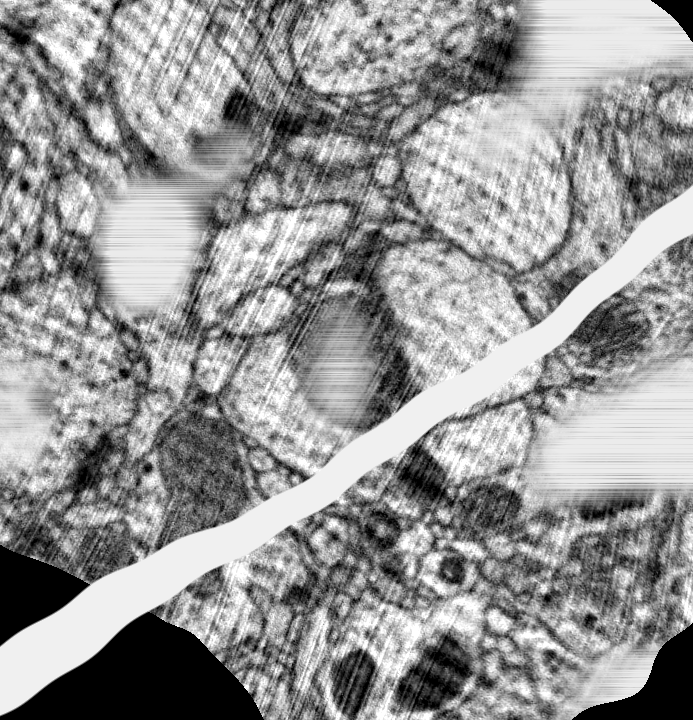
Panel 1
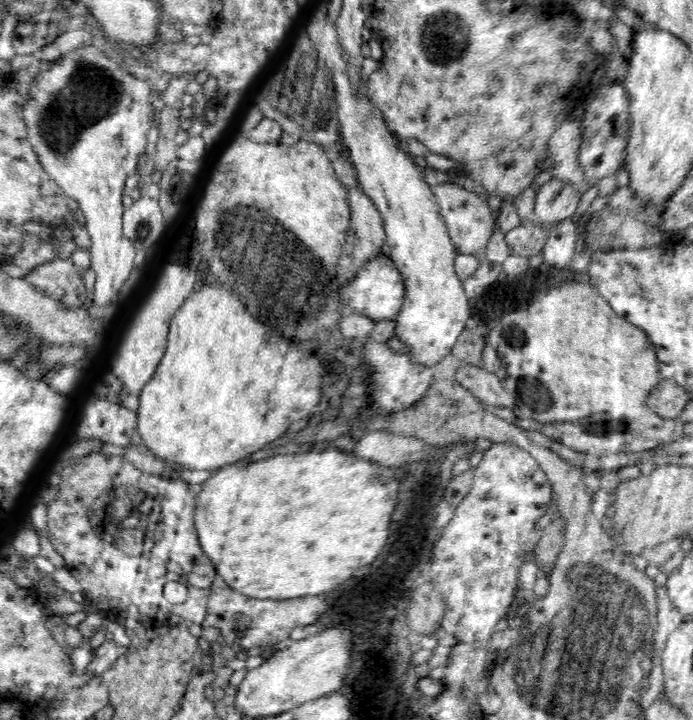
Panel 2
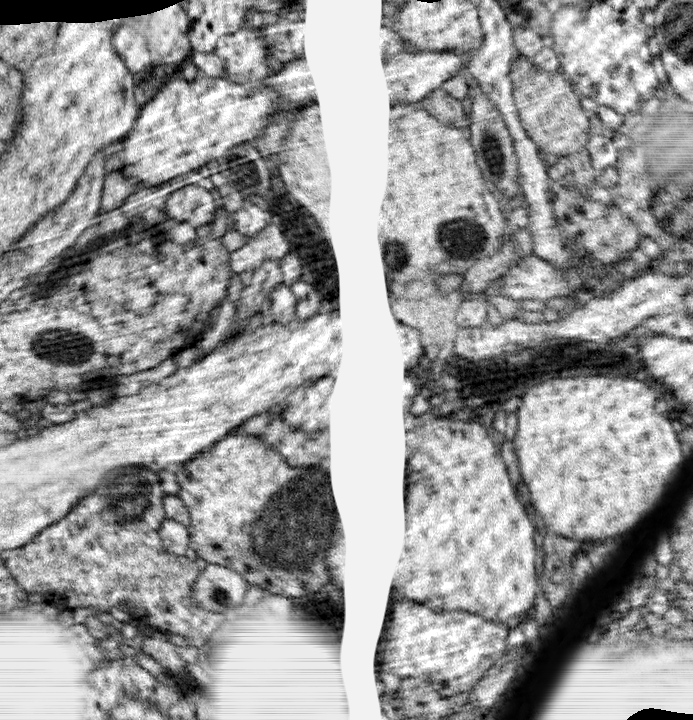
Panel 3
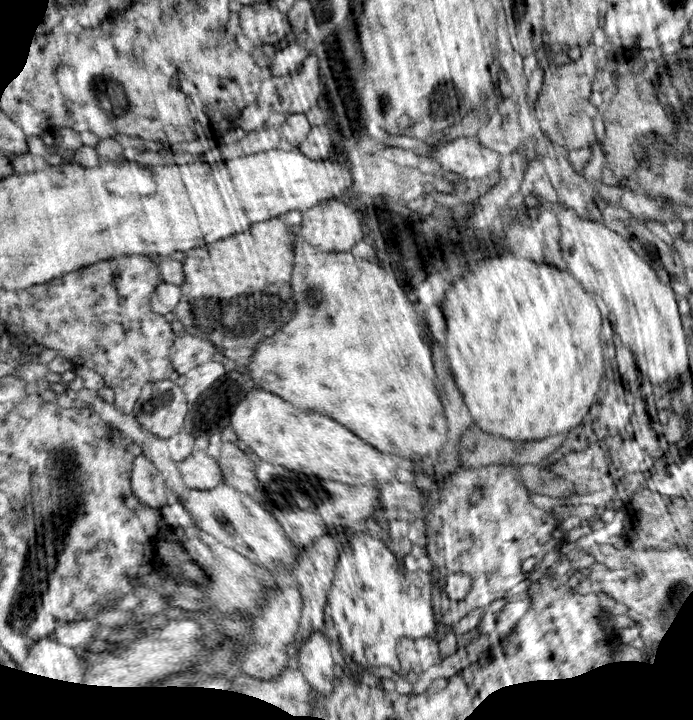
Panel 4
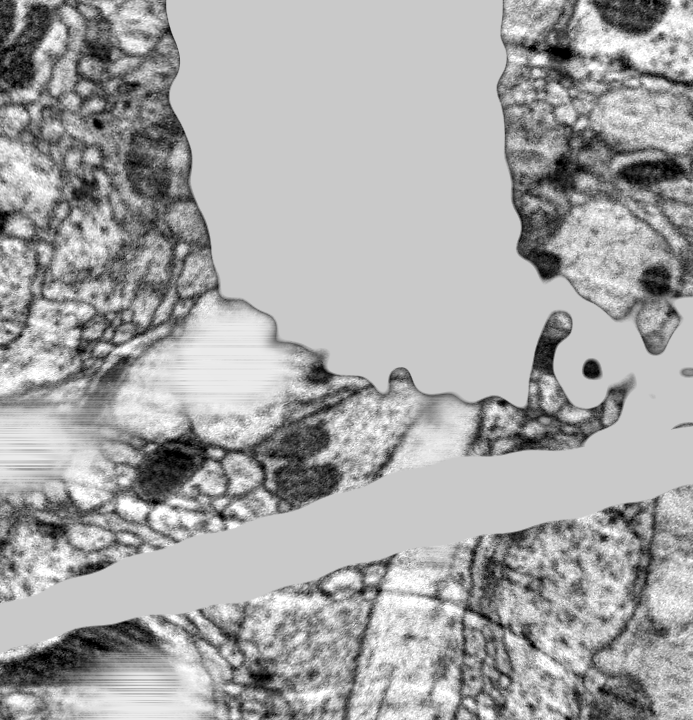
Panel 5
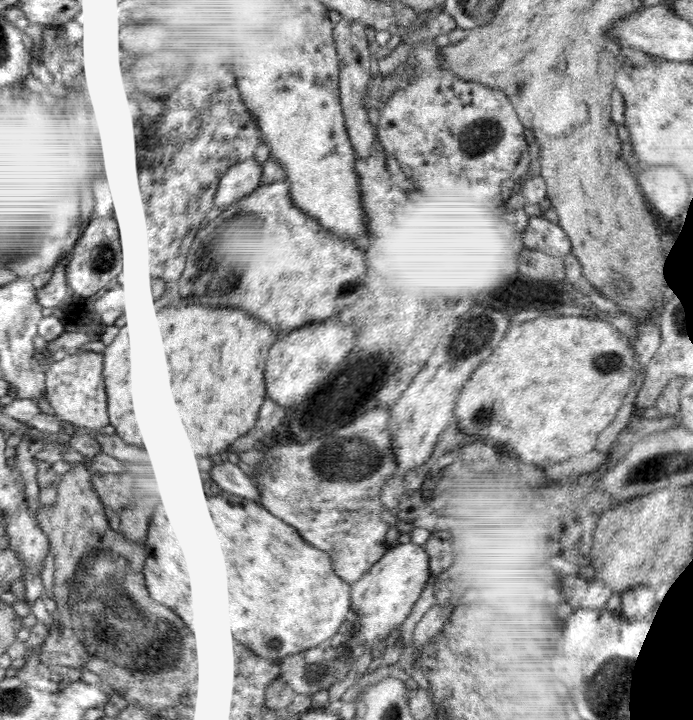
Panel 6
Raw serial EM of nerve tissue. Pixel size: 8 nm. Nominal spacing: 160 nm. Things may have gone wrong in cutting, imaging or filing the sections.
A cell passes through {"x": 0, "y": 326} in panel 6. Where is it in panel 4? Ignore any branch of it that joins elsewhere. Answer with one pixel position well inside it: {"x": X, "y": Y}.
{"x": 199, "y": 471}

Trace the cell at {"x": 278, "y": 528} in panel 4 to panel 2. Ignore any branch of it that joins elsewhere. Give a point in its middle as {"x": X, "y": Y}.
{"x": 88, "y": 125}

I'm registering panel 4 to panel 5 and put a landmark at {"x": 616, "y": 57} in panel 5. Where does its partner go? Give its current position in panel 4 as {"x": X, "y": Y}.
{"x": 621, "y": 3}

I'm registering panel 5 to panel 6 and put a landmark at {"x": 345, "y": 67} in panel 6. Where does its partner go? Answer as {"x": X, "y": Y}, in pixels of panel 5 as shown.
{"x": 468, "y": 654}

